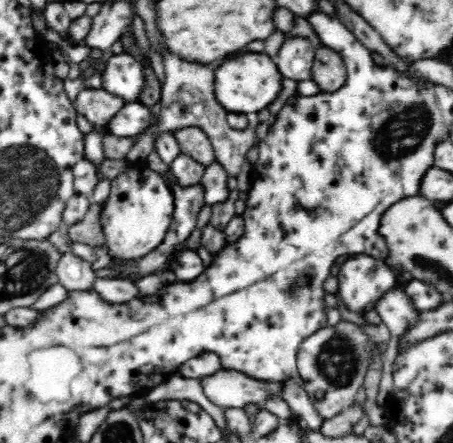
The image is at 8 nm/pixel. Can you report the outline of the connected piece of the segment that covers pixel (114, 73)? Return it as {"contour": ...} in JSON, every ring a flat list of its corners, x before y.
{"contour":[[130,53,113,54,106,63,101,87,125,102,139,101,147,84,144,64]]}

